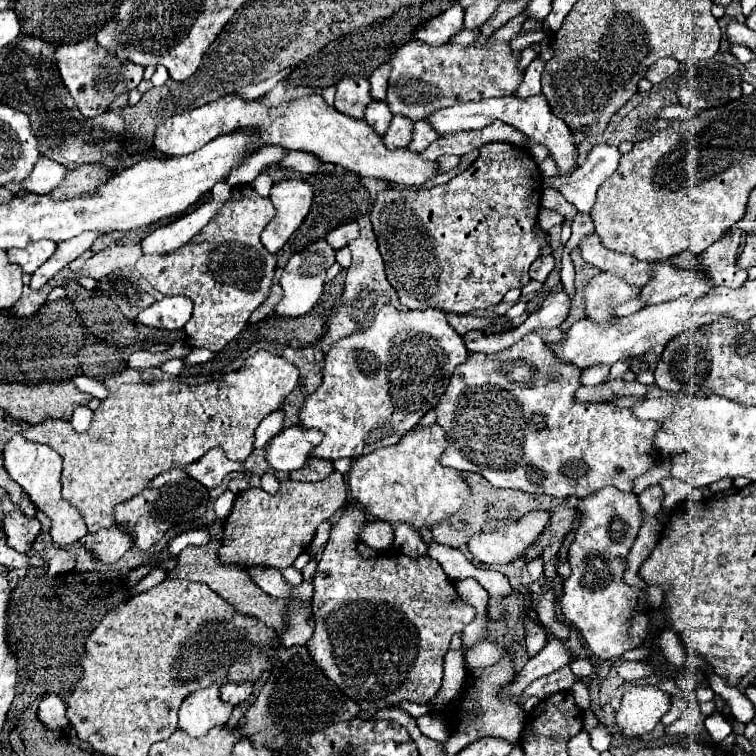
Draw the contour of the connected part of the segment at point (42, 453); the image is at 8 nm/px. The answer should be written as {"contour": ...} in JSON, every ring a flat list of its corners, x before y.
{"contour":[[16,434,2,452,4,458,4,468,10,474,12,480,16,480,22,490,30,496,30,500,36,504,38,510,42,510,50,520,52,520,52,528,50,528,50,536,56,544,64,546,64,544,72,544,78,542,88,530,86,524,82,520,82,516,60,496,60,470,62,470,62,458,44,444,34,444,28,442,22,434]]}

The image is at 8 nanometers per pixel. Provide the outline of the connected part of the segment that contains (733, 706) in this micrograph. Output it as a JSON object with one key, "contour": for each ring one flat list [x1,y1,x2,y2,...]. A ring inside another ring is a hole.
{"contour":[[710,674,708,680,710,680,712,690,714,690,716,694,720,694,720,696,728,702,728,706,730,706,730,710,732,710,732,716,734,716,738,722,748,724,748,722,754,718,754,706,752,706,752,702,738,690,738,686,728,686,728,682,720,680,718,674]]}

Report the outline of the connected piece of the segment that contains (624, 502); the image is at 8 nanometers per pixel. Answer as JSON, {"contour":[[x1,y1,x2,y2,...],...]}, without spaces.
{"contour":[[612,486,578,502,582,514,580,528,570,544,568,562,572,574,564,580,562,614,584,636,592,654,610,660,642,646,650,630,650,604,642,588,624,582,626,556,642,526,642,512,636,494,620,492]]}

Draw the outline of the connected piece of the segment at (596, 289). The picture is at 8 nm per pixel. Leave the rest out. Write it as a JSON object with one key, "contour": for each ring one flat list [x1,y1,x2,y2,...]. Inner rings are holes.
{"contour":[[600,272,588,282,584,290,586,316,594,322,608,322,614,318,610,314,610,308,634,298,638,292,640,292,638,286,630,286,614,274]]}

